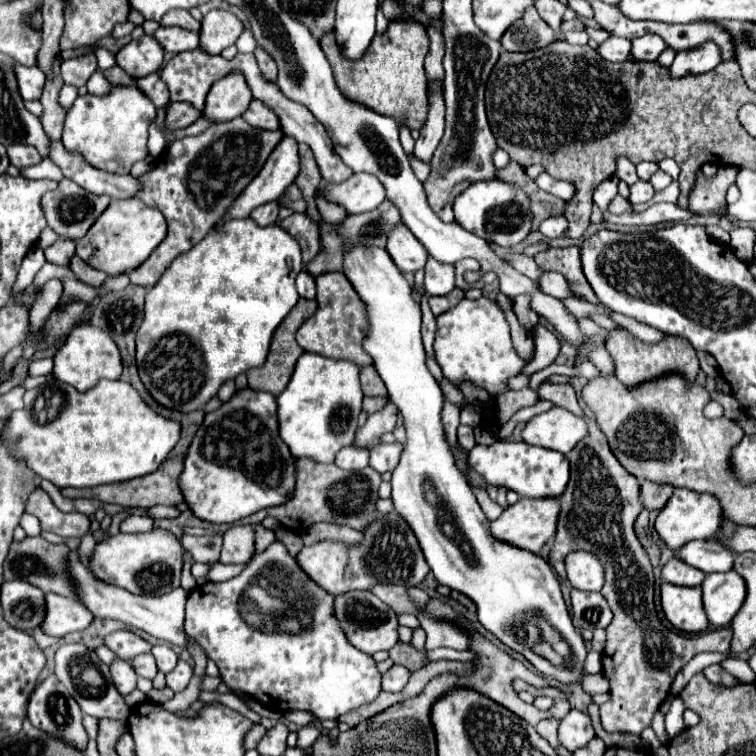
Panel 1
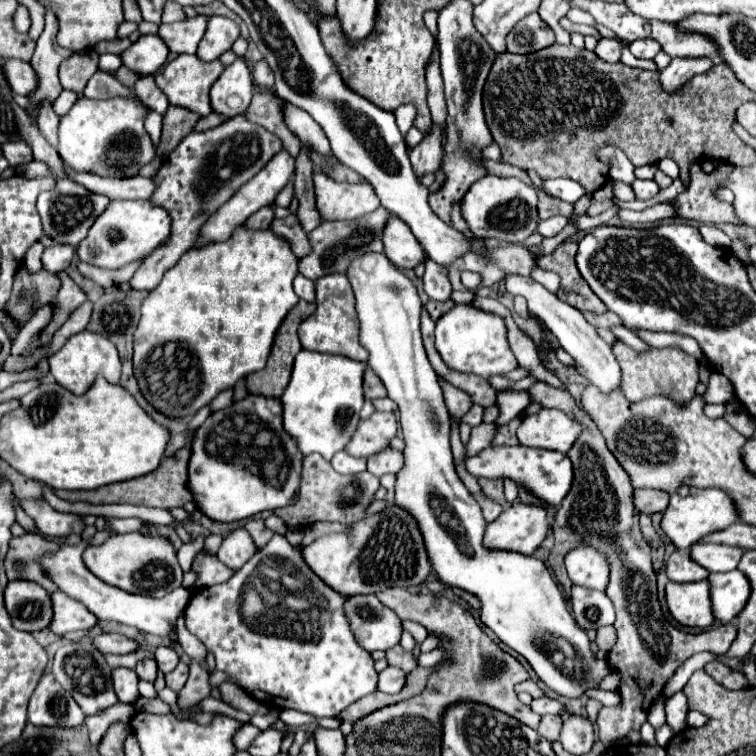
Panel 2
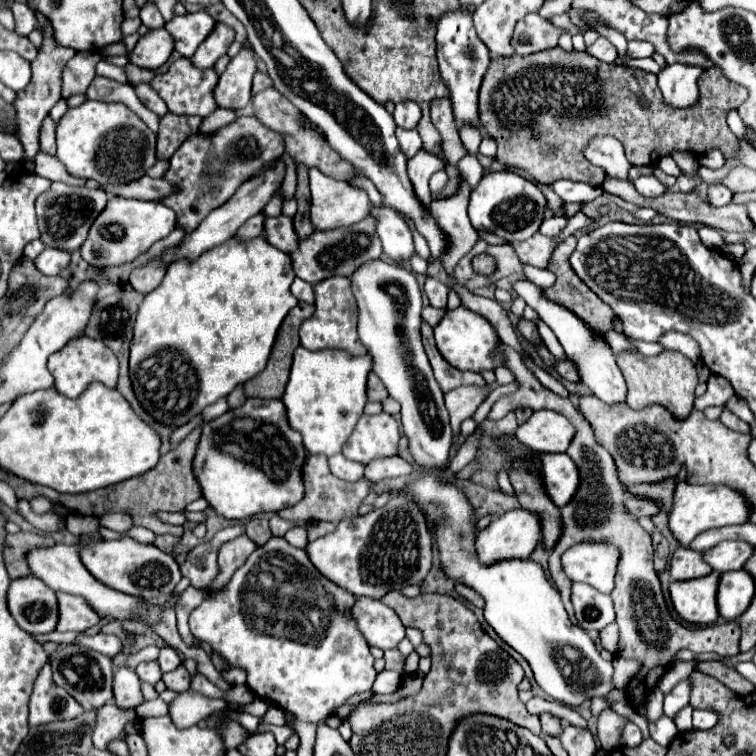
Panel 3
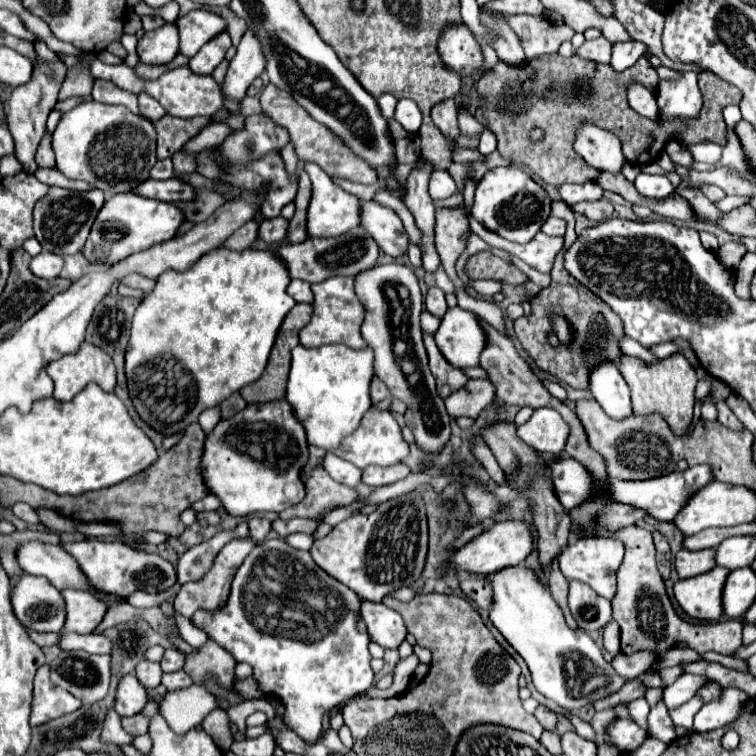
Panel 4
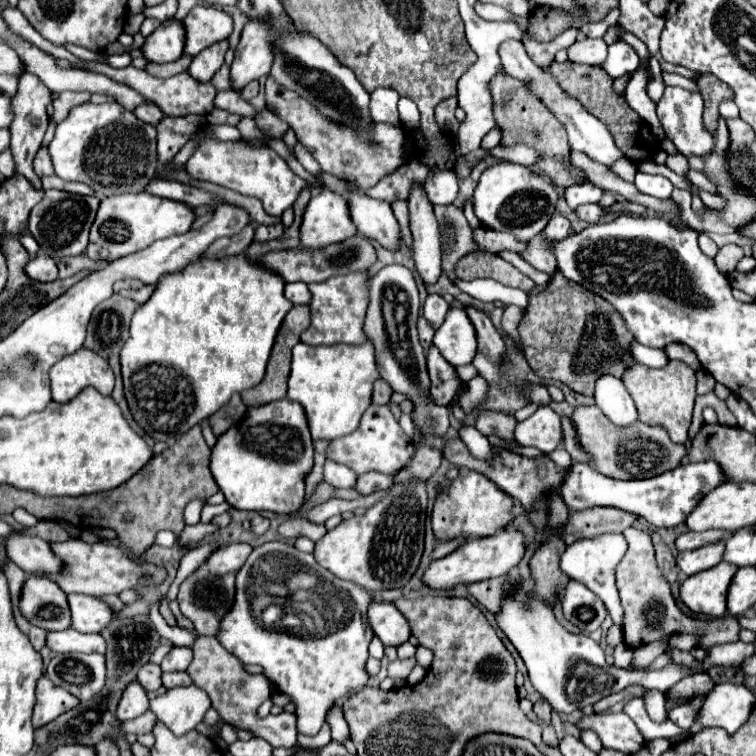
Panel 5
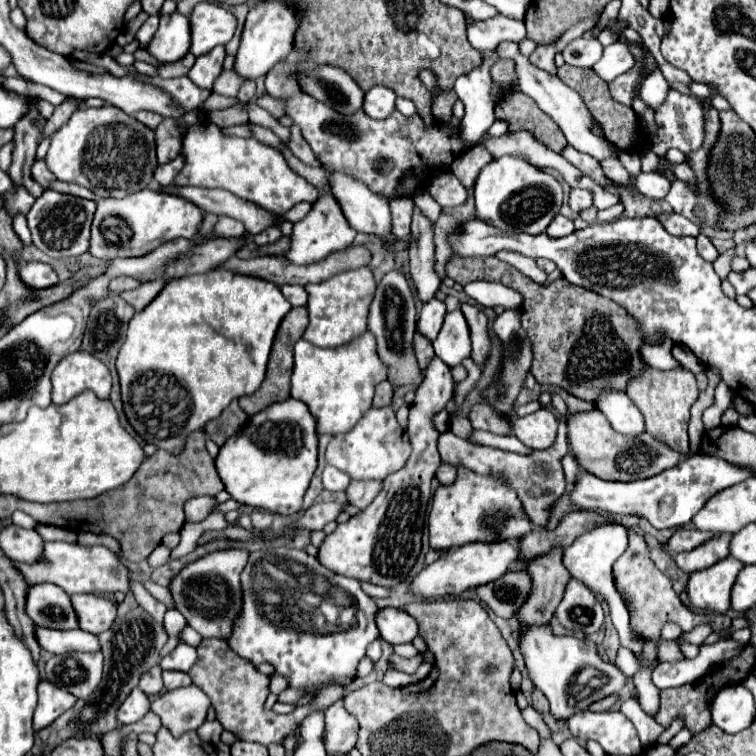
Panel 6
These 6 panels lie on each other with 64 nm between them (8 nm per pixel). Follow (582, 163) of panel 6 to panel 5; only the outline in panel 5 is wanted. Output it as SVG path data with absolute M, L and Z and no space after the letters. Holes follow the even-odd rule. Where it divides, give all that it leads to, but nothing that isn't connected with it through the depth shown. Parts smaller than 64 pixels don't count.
M570 150L570 164L580 168L586 174L586 180L604 192L622 194L628 202L638 202L638 204L654 208L658 212L676 212L676 204L670 198L658 200L652 196L644 196L634 184L620 180L616 174L612 174L608 168L604 168L604 164L596 164L592 158L588 158L576 150Z

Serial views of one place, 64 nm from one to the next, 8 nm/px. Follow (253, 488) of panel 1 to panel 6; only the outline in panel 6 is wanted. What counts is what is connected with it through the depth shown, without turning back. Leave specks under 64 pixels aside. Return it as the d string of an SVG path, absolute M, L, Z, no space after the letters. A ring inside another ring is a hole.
M296 398L270 404L266 410L250 416L246 426L220 448L216 470L238 502L276 514L296 514L302 510L302 498L310 486L318 460L316 418L308 406Z

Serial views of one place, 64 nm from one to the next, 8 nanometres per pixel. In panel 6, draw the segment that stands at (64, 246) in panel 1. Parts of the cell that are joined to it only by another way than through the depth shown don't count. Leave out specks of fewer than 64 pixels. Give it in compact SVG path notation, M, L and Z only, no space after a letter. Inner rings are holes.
M26 262L26 264L22 264L18 268L18 276L32 290L42 290L42 288L50 288L50 286L58 284L58 276L52 270L52 266L42 264L42 262Z

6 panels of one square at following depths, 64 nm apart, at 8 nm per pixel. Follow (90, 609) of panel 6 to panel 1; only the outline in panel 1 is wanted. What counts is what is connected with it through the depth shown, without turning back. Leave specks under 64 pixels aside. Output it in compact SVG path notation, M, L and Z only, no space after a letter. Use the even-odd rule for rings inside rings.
M52 592L46 594L46 618L42 622L42 630L46 634L62 638L70 632L88 628L92 620L94 616L78 600Z

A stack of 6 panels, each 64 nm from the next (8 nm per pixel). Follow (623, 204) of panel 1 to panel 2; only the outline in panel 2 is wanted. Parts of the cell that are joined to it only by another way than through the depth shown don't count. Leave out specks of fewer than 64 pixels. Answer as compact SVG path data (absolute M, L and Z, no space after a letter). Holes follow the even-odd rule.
M614 206L614 208L610 208L610 210L606 210L604 214L600 214L598 216L592 217L588 214L581 215L577 218L575 225L579 230L587 231L597 226L604 225L610 221L610 218L614 216L618 212L618 208Z

